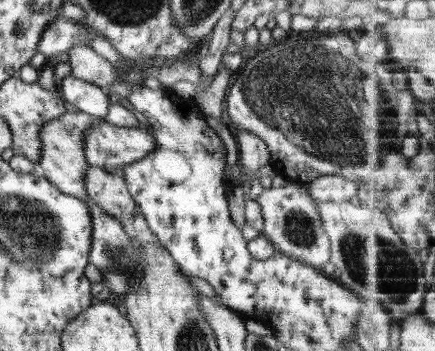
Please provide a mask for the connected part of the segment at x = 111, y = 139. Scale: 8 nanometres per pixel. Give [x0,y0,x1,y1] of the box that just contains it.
[85,120,156,169]

